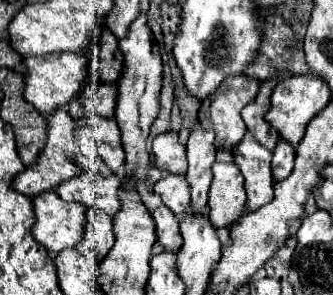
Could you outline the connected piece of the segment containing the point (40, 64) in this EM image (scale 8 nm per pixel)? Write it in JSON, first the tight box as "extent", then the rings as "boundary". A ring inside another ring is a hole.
{"extent":[23,53,91,115],"boundary":[[[53,53],[53,57],[25,57],[23,61],[27,65],[27,87],[23,95],[43,115],[51,115],[55,109],[67,109],[69,103],[85,91],[87,77],[91,75],[87,57],[77,53]]]}

